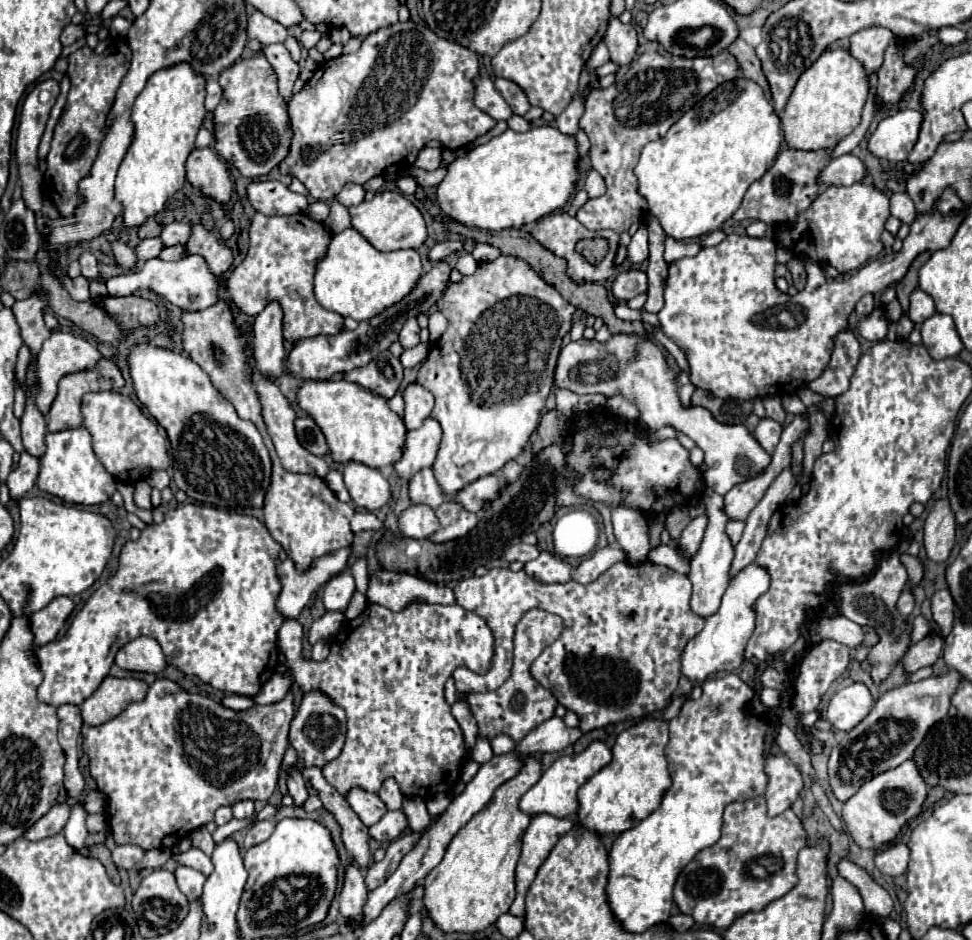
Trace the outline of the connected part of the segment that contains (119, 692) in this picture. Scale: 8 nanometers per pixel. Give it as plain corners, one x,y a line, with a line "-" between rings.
105,677
101,687
81,703
81,717
85,725
101,725
117,717
125,705
133,701
143,701
147,693
147,683
139,679
117,679

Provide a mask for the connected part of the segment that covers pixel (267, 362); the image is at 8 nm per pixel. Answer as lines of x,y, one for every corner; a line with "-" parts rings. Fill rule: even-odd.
269,303
263,309
263,313
255,317
253,357
257,371
269,379
277,379
283,375
285,341
281,327
283,327
283,311
277,303

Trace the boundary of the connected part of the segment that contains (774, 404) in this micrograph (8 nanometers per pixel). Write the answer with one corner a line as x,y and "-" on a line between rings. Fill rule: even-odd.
763,397
763,403
769,419
775,419
777,423
785,423
785,409
781,405
781,397

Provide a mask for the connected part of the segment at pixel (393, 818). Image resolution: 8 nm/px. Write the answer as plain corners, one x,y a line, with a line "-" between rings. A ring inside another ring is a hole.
387,811
379,823
369,827
369,835
379,843
389,843
397,839
407,829
407,819
401,811

